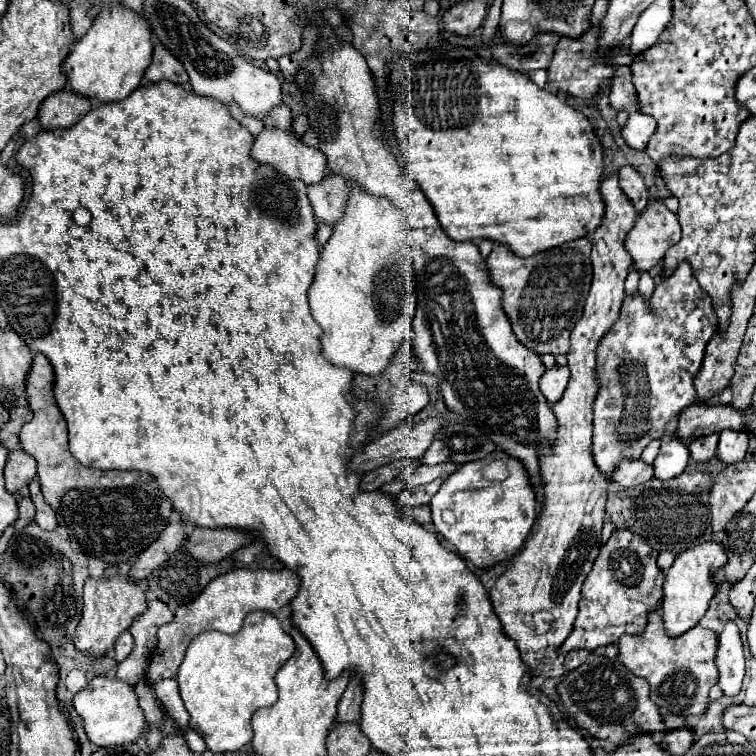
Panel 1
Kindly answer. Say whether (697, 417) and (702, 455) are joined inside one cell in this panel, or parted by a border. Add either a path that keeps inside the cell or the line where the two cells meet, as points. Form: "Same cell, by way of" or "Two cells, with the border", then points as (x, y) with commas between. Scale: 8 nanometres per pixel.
Two cells, with the border (688, 445), (693, 441), (693, 438), (701, 437), (704, 435), (711, 435), (712, 433), (719, 434)

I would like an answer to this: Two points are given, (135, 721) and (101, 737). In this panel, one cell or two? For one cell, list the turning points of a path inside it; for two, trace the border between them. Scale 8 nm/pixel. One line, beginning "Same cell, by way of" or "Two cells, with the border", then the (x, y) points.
Same cell, by way of (127, 719)

